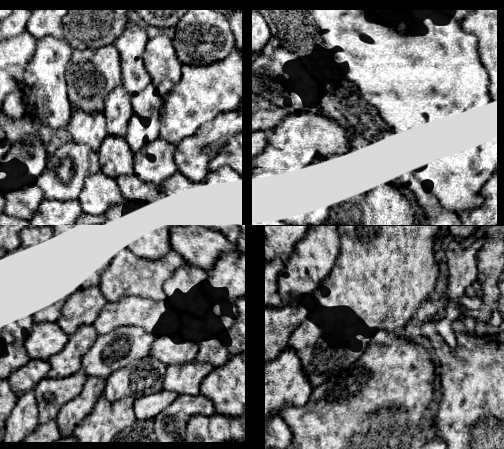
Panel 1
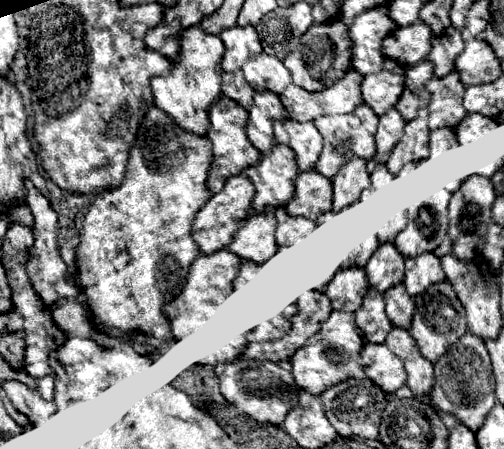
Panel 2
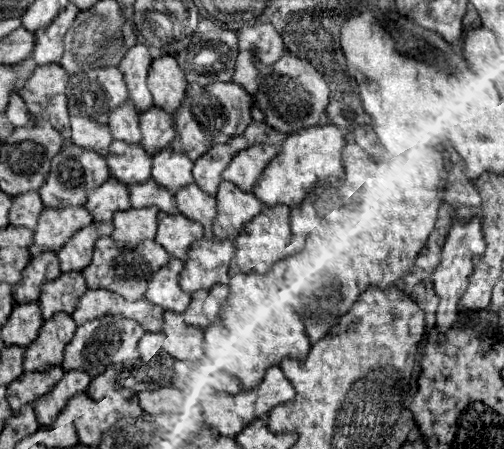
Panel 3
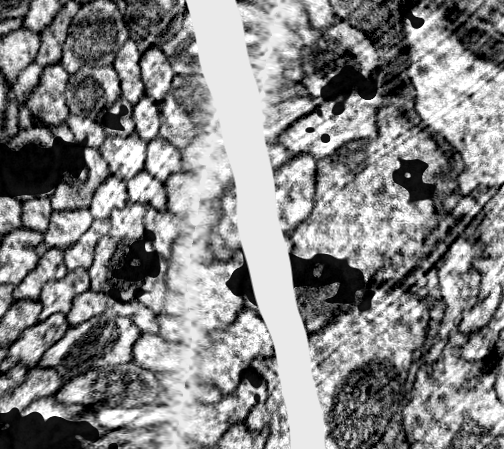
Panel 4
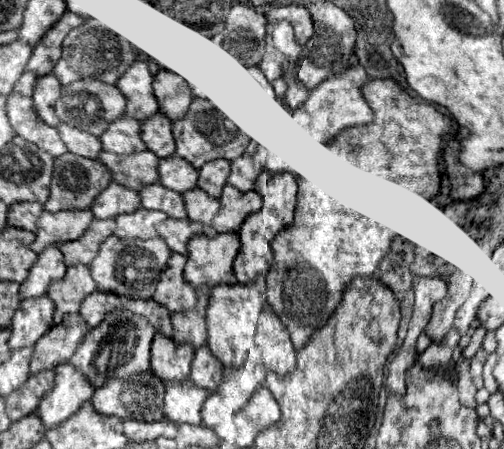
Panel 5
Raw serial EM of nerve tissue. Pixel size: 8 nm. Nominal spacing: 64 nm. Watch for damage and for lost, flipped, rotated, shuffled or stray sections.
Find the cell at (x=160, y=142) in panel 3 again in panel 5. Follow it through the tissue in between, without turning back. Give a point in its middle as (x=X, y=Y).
(x=156, y=133)

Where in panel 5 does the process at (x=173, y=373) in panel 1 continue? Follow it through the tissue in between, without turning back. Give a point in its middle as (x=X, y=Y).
(x=183, y=402)

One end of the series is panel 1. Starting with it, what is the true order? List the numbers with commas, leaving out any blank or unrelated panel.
1, 2, 3, 4, 5

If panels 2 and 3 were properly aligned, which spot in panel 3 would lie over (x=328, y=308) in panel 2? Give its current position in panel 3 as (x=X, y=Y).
(x=196, y=167)

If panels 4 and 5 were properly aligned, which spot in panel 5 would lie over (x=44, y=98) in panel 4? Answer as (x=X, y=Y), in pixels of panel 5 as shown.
(x=33, y=110)

